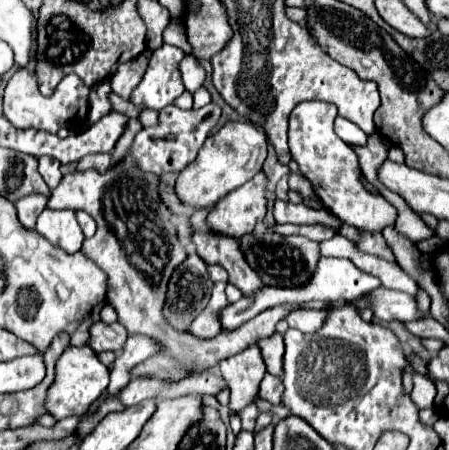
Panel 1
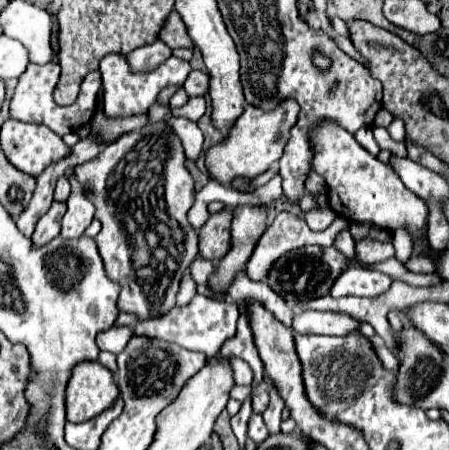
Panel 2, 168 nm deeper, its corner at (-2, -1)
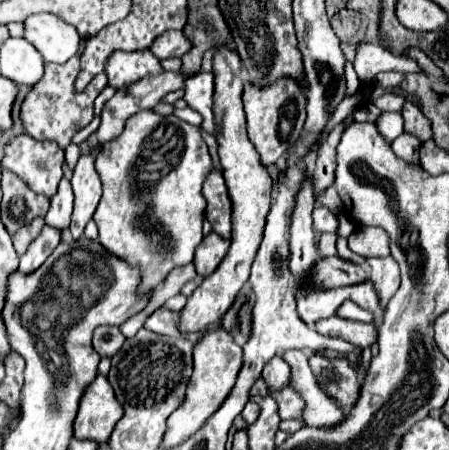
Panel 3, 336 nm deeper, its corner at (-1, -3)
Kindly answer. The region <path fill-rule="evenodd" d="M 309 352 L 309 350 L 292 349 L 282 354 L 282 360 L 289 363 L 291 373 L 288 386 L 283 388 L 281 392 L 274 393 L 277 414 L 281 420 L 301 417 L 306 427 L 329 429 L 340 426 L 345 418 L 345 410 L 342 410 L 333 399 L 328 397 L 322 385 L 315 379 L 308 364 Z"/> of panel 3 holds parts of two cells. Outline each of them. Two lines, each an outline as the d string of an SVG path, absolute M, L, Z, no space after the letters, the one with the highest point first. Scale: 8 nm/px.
M292 349L284 352L281 356L284 362L289 363L291 369L289 385L299 392L304 401L303 415L301 418L306 427L329 429L340 426L340 423L344 421L345 418L345 410L342 410L333 399L328 397L322 385L315 379L308 364L309 352L309 350Z
M288 384L281 392L274 393L277 414L281 420L298 419L303 415L304 401L301 395Z

